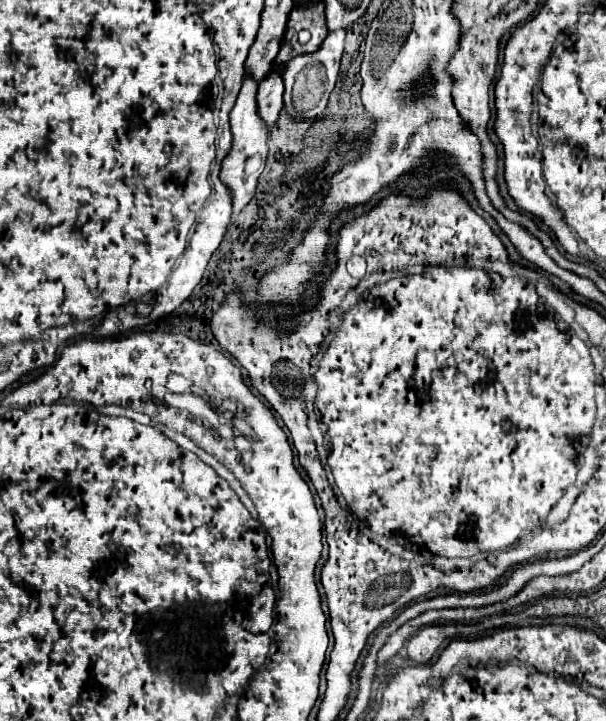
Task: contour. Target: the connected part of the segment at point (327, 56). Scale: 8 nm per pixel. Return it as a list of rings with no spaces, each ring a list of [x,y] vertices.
[[[344,30],[330,32],[322,42],[322,48],[314,52],[314,56],[298,56],[298,60],[290,60],[290,68],[282,74],[284,80],[284,114],[292,118],[316,118],[328,104],[328,96],[336,84],[340,58],[344,52]]]

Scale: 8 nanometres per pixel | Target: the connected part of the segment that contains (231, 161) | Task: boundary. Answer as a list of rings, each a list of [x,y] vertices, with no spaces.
[[[244,78],[242,90],[240,90],[238,100],[236,100],[236,106],[230,112],[230,130],[232,130],[232,138],[234,140],[232,140],[232,150],[222,160],[220,180],[232,194],[232,222],[236,220],[240,210],[254,198],[256,184],[258,184],[260,174],[264,172],[266,156],[268,156],[268,146],[266,146],[268,130],[266,130],[266,124],[262,124],[262,118],[258,116],[256,92],[258,92],[258,86],[254,84],[254,80]]]

